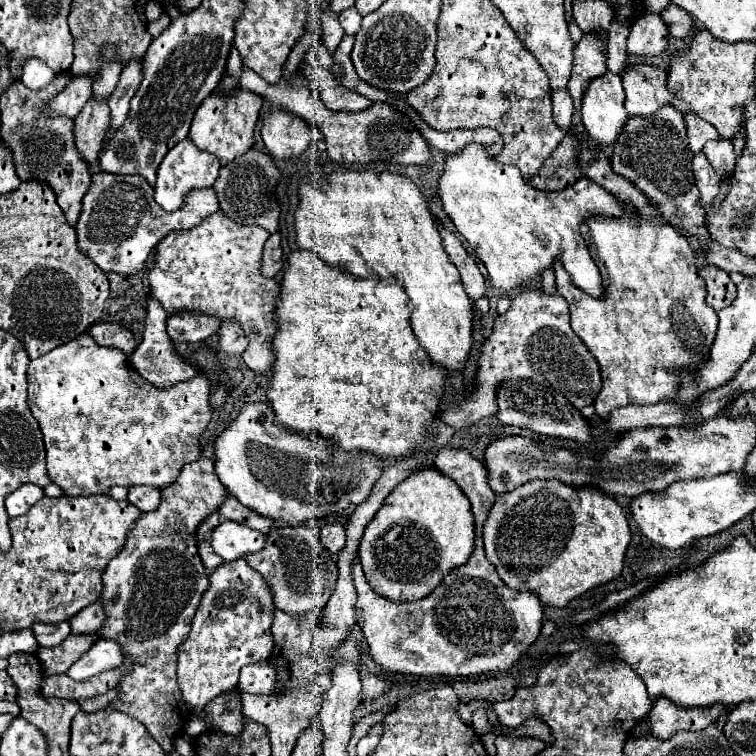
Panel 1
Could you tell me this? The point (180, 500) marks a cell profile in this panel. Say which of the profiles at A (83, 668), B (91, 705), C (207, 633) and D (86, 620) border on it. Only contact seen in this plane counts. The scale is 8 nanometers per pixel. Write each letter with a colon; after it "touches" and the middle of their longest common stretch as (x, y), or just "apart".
A: touches (119, 644)
B: touches (118, 698)
C: touches (181, 643)
D: touches (105, 612)

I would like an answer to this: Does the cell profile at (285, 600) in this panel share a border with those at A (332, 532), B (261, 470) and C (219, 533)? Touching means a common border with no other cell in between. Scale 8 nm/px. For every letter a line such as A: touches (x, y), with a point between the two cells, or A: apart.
A: touches (323, 544)
B: touches (303, 522)
C: touches (259, 549)

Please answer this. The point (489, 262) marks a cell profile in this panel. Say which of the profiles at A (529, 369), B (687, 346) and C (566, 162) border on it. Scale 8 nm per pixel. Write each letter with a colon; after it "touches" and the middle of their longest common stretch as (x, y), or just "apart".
A: touches (519, 291)
B: touches (595, 264)
C: touches (553, 189)

